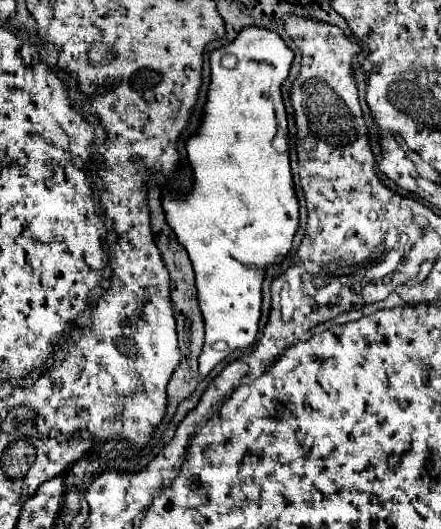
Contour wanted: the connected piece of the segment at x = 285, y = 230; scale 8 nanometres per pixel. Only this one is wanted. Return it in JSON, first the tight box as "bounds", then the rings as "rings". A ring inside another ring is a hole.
{"bounds":[162,26,298,376],"rings":[[[248,26],[240,30],[236,40],[214,50],[210,54],[212,78],[204,104],[204,116],[196,134],[192,134],[186,140],[186,154],[194,180],[192,188],[184,194],[162,188],[162,206],[166,212],[166,220],[172,226],[178,244],[184,246],[184,250],[188,252],[196,274],[198,304],[206,328],[204,348],[198,358],[202,376],[208,376],[214,370],[214,366],[230,352],[238,348],[248,348],[254,342],[260,320],[260,286],[264,280],[266,264],[282,262],[282,258],[288,254],[292,246],[294,232],[298,230],[298,200],[294,194],[288,152],[276,152],[272,146],[272,138],[276,136],[276,132],[286,130],[286,112],[280,86],[290,72],[292,60],[294,54],[284,44],[284,40],[276,32],[258,26]],[[226,52],[238,58],[238,64],[232,70],[220,64],[220,58]],[[214,342],[226,342],[228,350],[214,350]]]}

